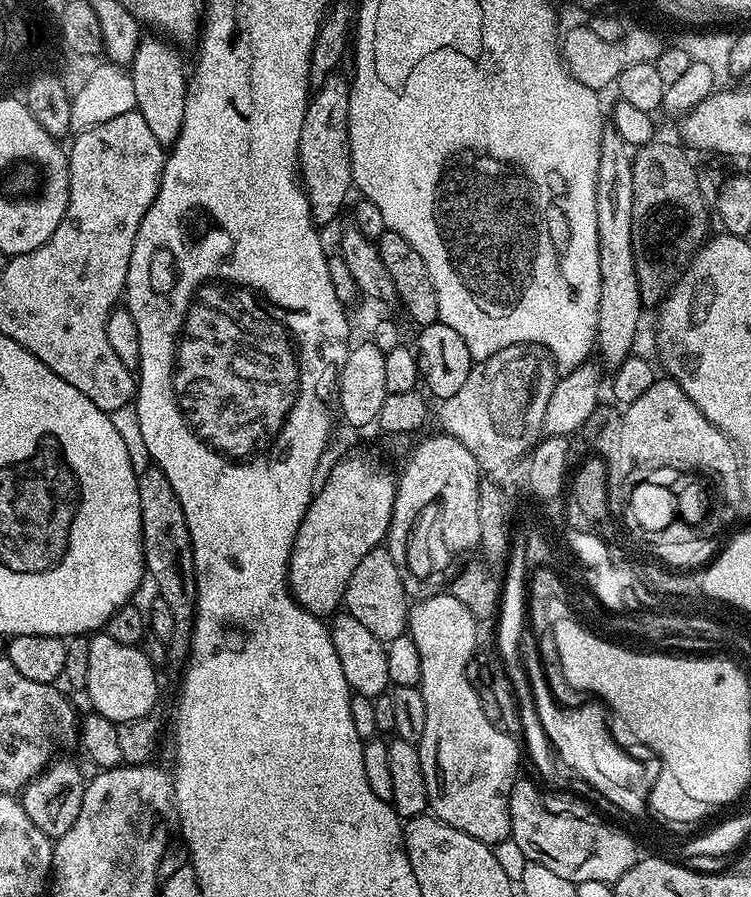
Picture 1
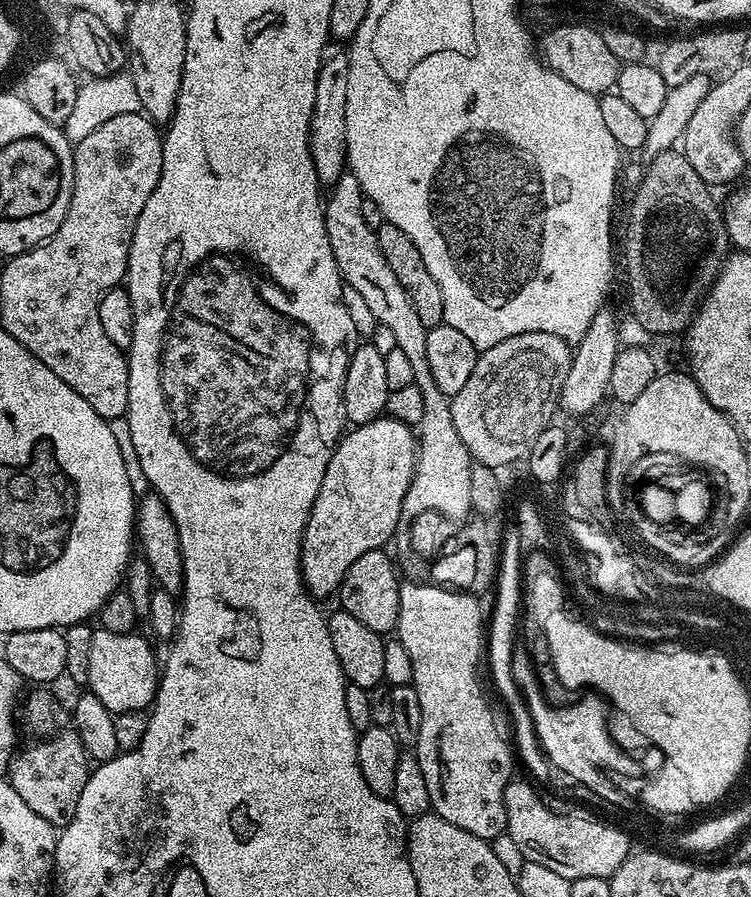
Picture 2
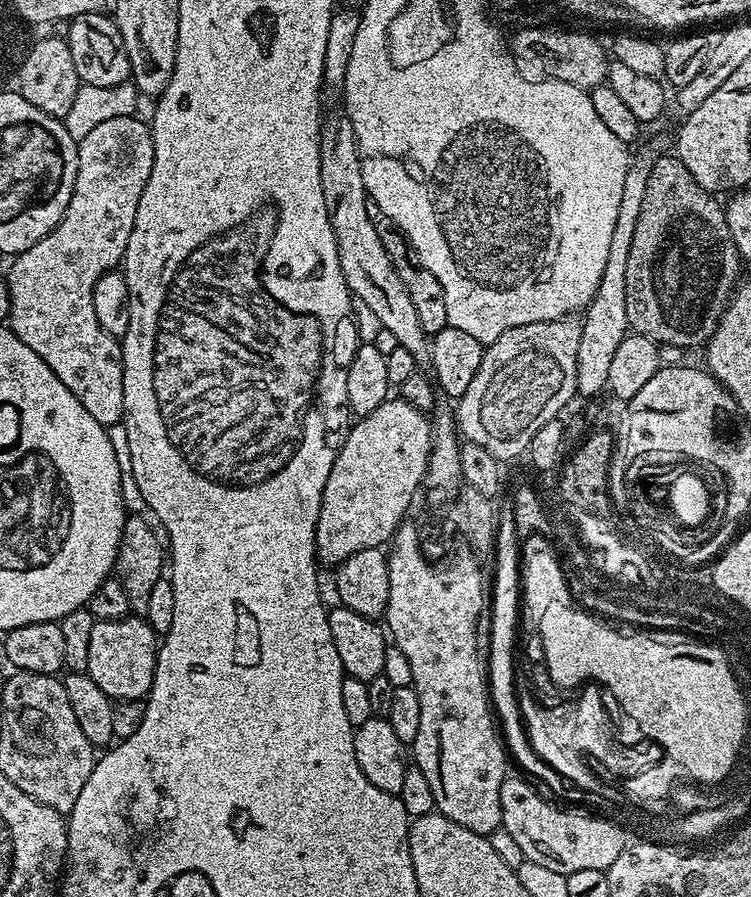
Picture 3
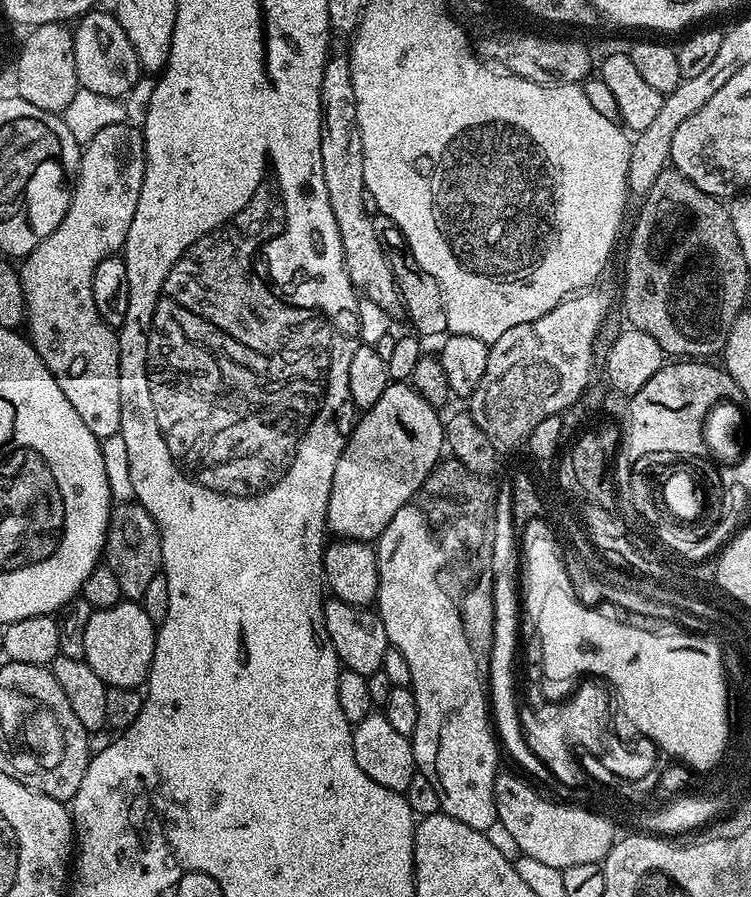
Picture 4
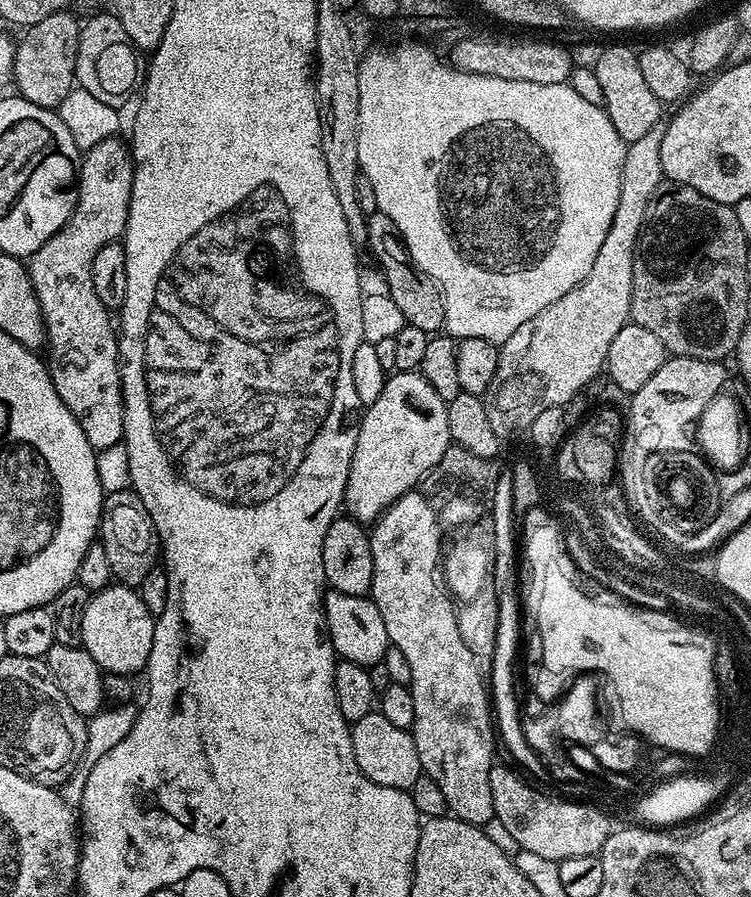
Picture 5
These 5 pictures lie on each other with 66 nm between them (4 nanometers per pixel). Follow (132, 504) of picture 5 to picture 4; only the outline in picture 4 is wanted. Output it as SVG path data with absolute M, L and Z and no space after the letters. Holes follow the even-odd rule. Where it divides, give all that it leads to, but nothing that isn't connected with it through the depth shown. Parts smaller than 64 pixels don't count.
M120 502L113 507L103 559L118 578L121 597L126 600L143 601L146 589L150 587L150 581L162 572L160 531L154 518L143 506L135 502Z

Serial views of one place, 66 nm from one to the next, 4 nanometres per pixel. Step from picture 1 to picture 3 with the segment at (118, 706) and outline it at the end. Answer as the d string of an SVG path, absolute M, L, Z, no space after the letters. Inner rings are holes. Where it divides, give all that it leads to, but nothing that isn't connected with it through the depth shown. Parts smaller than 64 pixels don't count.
M129 614L122 620L98 620L90 633L90 662L87 674L98 682L102 694L106 694L114 701L141 700L147 697L154 682L156 669L156 649L158 647L158 633L148 625L147 619L135 614Z

